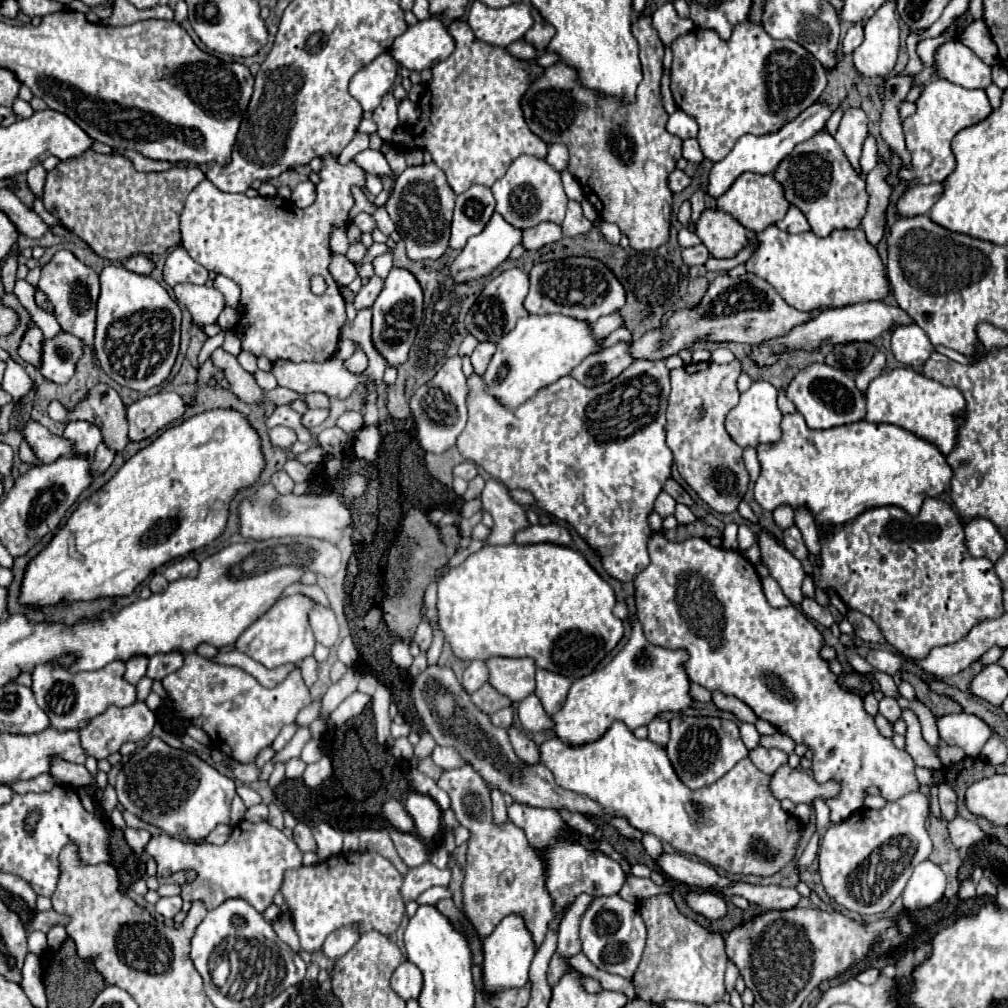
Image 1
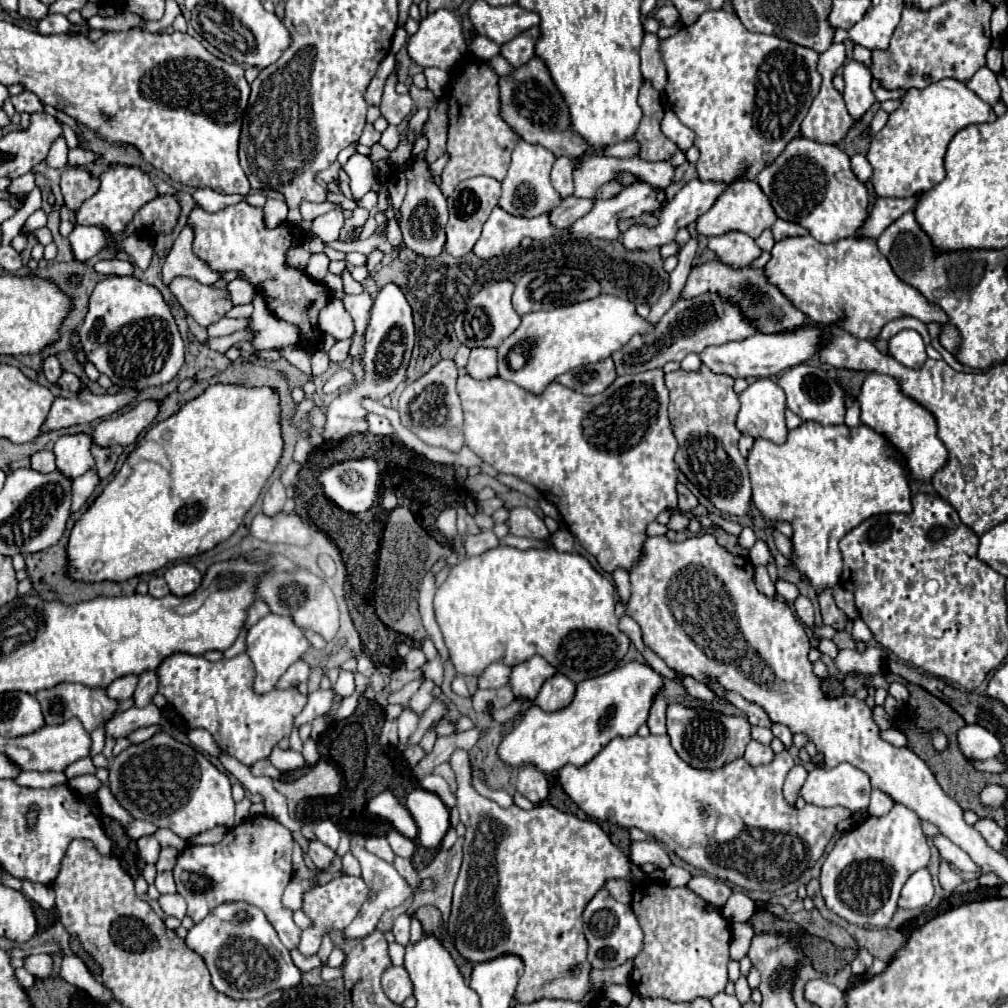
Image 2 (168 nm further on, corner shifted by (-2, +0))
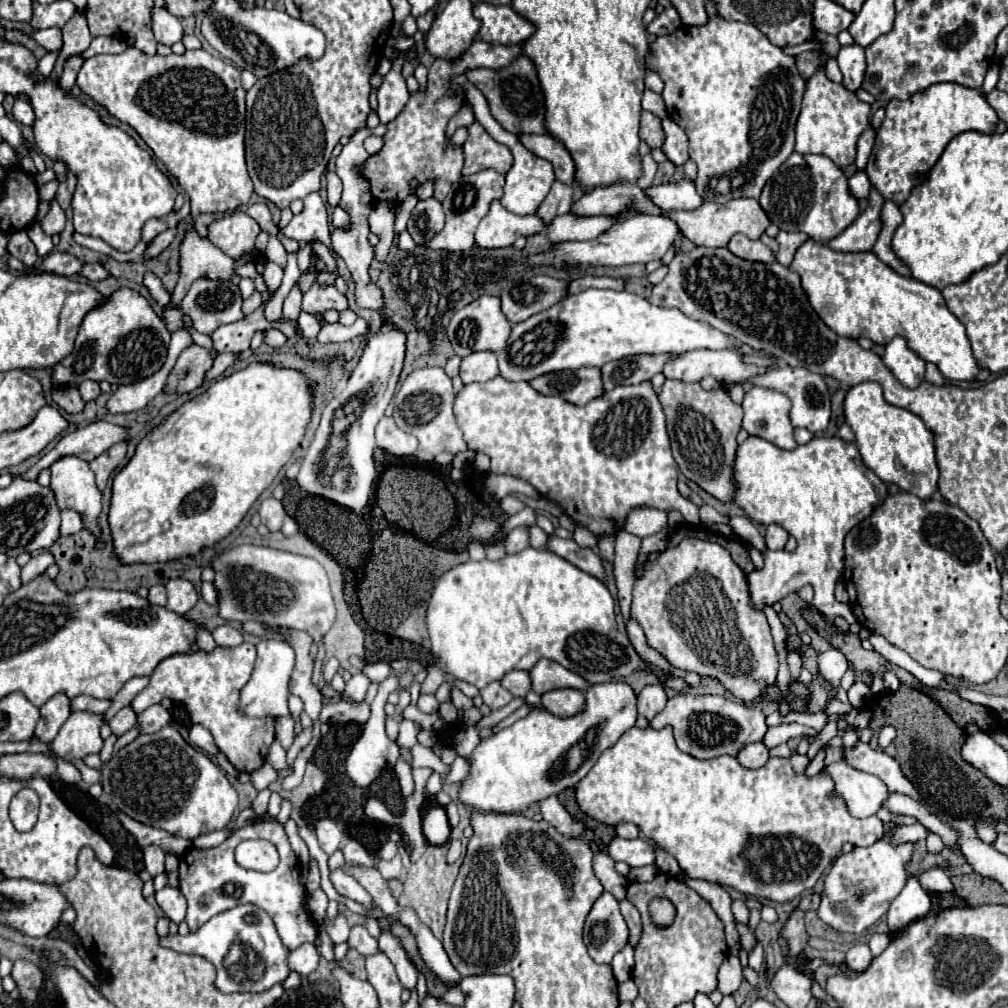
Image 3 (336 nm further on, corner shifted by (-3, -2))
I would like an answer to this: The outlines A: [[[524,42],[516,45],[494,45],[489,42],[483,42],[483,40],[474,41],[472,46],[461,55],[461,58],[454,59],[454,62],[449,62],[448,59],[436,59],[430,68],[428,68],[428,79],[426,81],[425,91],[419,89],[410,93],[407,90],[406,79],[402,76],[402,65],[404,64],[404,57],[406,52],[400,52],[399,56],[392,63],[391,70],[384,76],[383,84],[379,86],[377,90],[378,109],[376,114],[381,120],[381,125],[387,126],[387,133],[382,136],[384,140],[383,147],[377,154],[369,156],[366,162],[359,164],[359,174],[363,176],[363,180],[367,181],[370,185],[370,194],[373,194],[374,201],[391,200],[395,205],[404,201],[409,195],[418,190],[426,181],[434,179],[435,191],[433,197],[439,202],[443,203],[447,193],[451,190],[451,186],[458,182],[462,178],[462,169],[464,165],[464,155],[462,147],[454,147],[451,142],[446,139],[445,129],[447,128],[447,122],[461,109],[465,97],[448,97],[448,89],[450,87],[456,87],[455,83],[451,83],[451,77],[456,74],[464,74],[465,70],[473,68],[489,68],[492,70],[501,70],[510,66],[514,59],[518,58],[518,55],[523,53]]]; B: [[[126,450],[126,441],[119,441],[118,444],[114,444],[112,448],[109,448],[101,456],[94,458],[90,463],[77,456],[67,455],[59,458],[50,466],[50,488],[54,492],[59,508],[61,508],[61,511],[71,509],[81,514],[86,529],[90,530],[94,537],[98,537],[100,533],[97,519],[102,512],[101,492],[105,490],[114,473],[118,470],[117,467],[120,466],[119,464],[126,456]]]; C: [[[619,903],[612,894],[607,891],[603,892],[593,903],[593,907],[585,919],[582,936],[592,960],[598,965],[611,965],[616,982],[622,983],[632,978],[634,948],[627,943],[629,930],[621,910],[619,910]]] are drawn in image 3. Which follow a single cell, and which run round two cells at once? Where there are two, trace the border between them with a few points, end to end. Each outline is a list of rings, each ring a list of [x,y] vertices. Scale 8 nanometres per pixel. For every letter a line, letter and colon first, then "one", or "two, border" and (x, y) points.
A: two, border (410, 93), (401, 111), (386, 125)
B: two, border (90, 463), (89, 467), (94, 474), (96, 487), (101, 491)
C: two, border (627, 944), (612, 956), (610, 964)

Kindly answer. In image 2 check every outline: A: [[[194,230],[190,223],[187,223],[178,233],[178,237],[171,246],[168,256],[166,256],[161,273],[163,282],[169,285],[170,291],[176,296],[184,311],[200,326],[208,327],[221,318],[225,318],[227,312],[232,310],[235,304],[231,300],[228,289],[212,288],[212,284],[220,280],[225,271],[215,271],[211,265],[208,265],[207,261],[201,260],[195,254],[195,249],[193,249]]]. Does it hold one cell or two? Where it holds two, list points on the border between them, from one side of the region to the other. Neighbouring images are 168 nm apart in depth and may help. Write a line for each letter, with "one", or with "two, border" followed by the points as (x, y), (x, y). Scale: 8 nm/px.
A: two, border (167, 283), (177, 275), (183, 275), (211, 285)

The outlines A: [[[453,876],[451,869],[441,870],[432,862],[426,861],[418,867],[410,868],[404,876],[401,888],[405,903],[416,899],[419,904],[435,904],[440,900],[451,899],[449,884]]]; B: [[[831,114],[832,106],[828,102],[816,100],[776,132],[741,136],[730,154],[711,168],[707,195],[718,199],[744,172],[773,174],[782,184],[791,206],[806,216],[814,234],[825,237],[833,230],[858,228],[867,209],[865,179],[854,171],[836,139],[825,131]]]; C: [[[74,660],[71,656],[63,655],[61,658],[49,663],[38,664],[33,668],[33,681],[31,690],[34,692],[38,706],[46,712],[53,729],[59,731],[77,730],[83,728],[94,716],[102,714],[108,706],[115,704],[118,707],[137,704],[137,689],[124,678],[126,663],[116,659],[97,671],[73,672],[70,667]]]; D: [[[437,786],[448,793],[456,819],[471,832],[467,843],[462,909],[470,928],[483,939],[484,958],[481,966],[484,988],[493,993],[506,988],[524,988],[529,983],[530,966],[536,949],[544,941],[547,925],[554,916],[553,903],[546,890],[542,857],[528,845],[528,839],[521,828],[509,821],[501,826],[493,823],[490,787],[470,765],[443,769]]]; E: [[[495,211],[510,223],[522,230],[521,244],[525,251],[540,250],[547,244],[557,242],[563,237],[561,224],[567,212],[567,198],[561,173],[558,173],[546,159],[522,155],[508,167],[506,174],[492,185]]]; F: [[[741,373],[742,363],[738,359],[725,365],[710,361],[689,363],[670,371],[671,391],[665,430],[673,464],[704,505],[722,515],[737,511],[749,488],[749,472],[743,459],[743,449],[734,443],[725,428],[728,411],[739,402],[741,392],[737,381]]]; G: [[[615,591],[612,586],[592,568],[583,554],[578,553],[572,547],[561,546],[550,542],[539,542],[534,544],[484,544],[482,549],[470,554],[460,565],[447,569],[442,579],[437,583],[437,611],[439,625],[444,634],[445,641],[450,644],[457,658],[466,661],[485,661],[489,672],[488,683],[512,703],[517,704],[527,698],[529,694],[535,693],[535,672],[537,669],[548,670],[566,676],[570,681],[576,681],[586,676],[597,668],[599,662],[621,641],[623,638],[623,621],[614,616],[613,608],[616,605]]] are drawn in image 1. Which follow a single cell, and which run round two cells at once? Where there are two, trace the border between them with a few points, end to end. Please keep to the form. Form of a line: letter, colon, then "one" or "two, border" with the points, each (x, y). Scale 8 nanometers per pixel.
A: two, border (448, 887), (446, 885), (434, 885), (426, 889), (417, 899)
B: two, border (824, 129), (822, 128), (808, 139), (798, 143), (781, 160), (773, 173)
C: one
D: two, border (482, 938), (491, 932), (508, 913), (516, 912), (523, 918), (536, 947)
E: two, border (560, 225), (549, 221), (541, 221), (531, 227), (526, 227), (522, 231)
F: one
G: two, border (485, 661), (493, 655), (526, 656), (533, 660), (536, 669)

